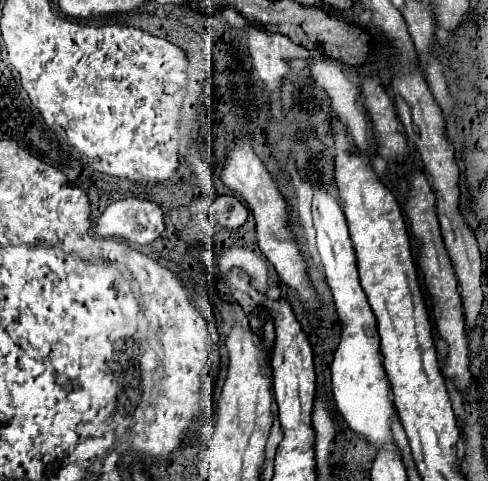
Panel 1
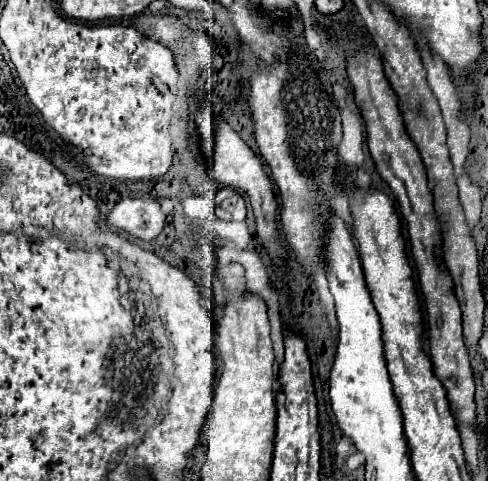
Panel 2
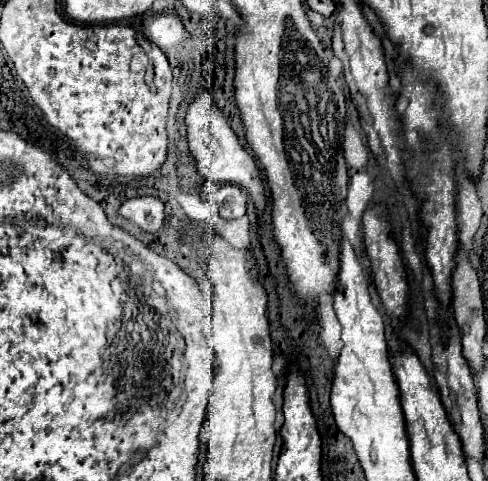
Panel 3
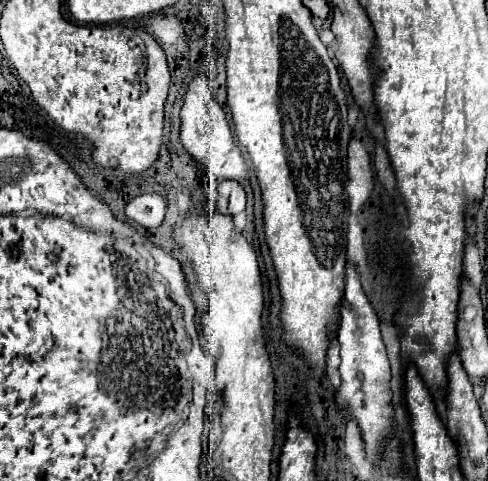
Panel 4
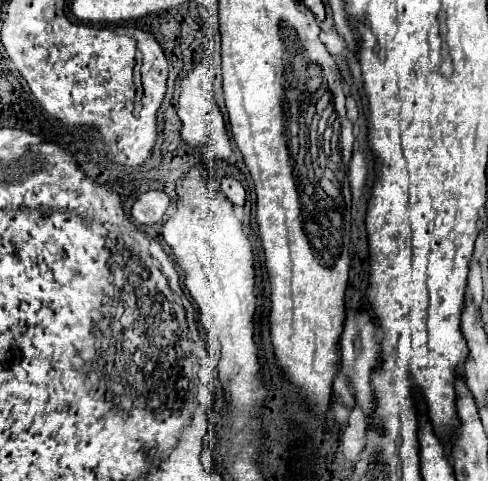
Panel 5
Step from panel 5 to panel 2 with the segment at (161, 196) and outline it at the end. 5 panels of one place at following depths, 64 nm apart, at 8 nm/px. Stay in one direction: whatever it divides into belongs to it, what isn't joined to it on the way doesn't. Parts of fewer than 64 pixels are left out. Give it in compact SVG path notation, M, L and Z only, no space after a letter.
M126 198L108 214L108 224L112 228L122 228L140 240L156 238L162 232L164 220L166 216L160 210L160 204L142 198Z

